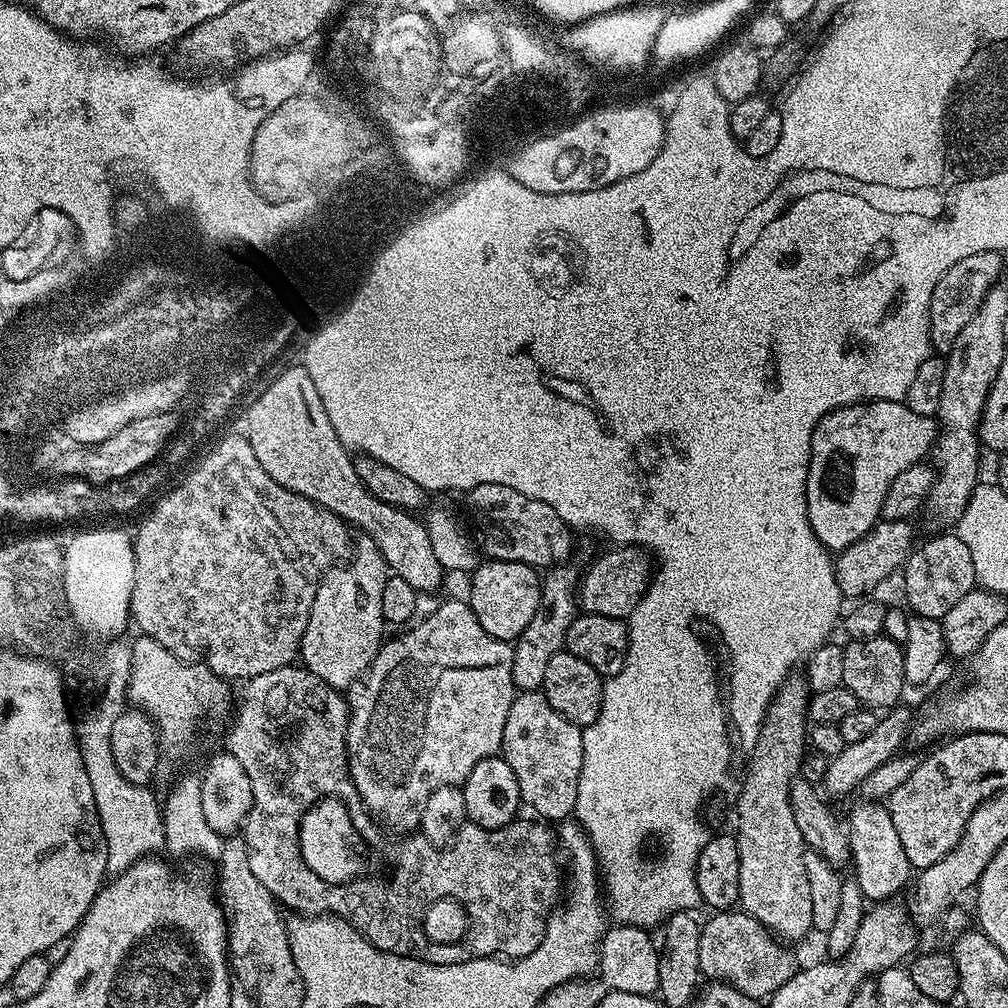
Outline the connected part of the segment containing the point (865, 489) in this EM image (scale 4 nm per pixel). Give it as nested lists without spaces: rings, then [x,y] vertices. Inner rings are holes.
[[[865,400],[862,404],[847,404],[826,414],[814,426],[812,457],[808,463],[806,506],[810,526],[820,543],[833,553],[858,542],[881,519],[884,499],[890,484],[903,471],[921,463],[931,453],[938,424],[933,417],[919,416],[908,405],[898,400]]]

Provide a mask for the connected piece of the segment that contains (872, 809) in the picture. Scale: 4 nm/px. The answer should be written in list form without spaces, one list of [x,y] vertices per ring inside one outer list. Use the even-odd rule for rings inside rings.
[[[860,802],[860,805],[846,816],[846,827],[849,831],[848,841],[852,847],[850,868],[853,868],[854,879],[862,890],[865,901],[886,902],[895,892],[900,891],[904,883],[909,883],[914,869],[906,858],[906,849],[894,830],[894,818],[887,807],[880,802]]]

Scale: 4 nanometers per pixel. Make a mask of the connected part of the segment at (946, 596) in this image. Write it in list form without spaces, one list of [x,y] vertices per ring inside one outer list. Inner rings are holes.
[[[955,531],[945,532],[948,532],[945,536],[932,536],[924,545],[913,547],[902,569],[907,607],[917,616],[939,621],[943,621],[950,609],[977,587],[974,562],[970,559],[966,542],[962,542]]]

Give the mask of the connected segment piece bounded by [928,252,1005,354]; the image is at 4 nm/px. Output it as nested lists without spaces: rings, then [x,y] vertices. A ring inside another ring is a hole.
[[[983,252],[982,254],[970,254],[970,258],[962,258],[962,262],[954,262],[946,274],[934,286],[934,294],[930,298],[930,338],[932,347],[937,353],[947,353],[951,348],[954,338],[974,318],[978,306],[991,288],[997,287],[1000,275],[1004,272],[1005,257],[999,252]]]

